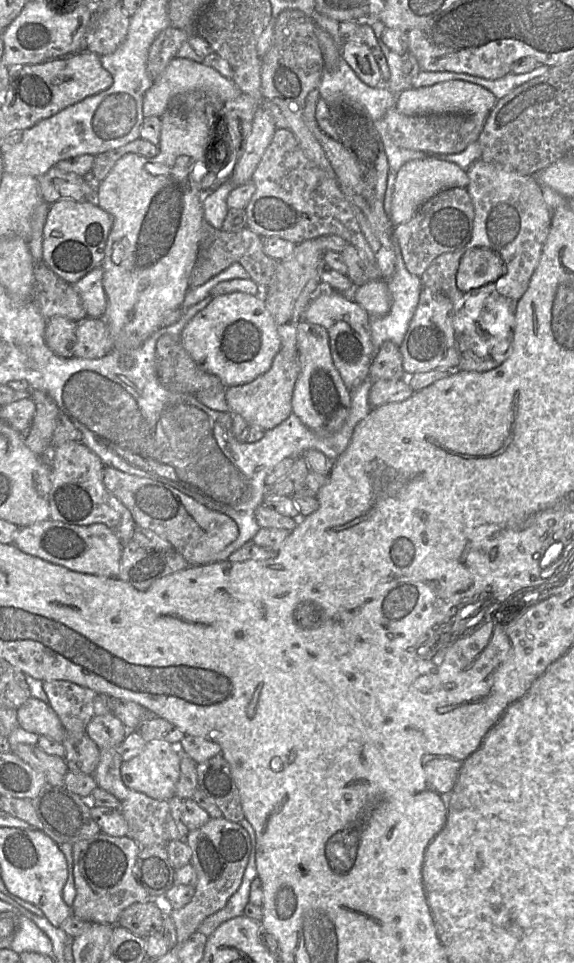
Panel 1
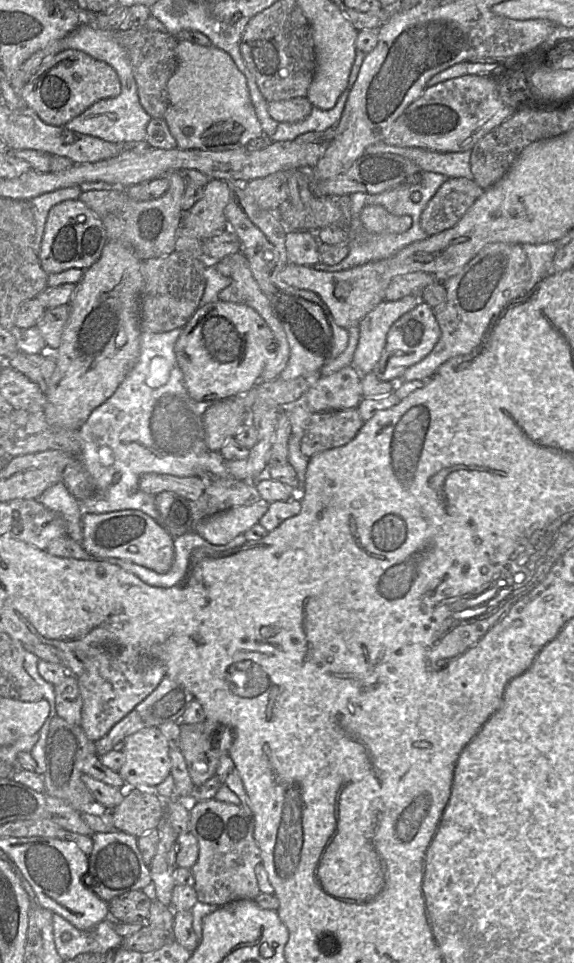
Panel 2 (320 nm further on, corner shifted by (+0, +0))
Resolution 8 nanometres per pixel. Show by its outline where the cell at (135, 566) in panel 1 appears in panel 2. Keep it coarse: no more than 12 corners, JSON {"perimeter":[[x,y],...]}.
{"perimeter":[[155,497],[159,524],[173,537],[192,531],[189,502]]}

